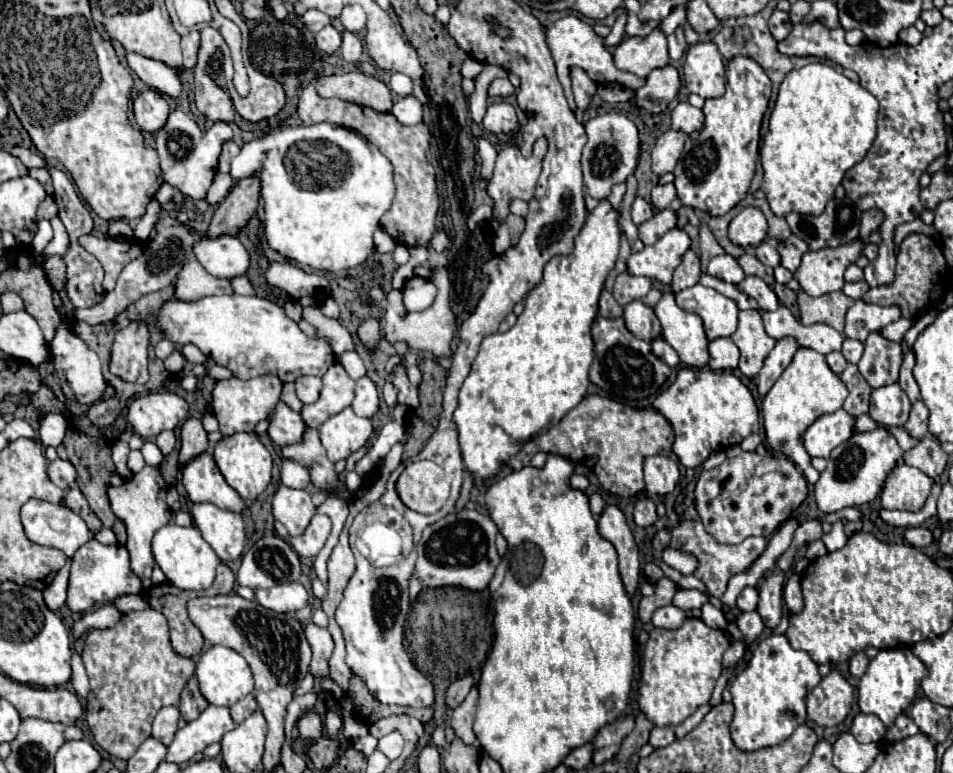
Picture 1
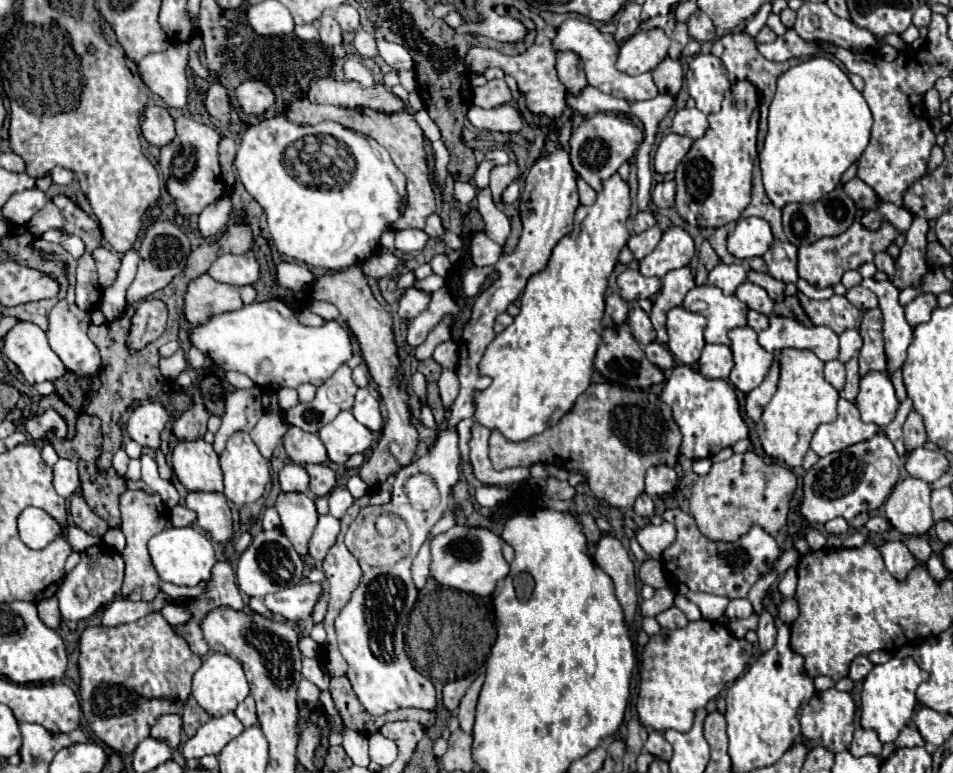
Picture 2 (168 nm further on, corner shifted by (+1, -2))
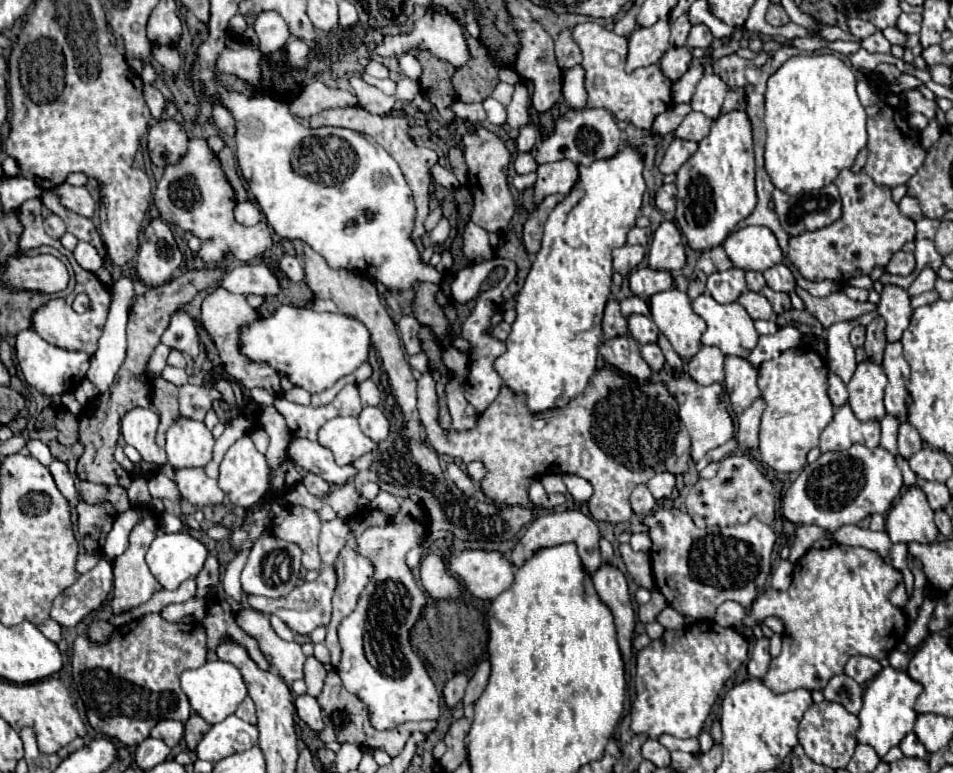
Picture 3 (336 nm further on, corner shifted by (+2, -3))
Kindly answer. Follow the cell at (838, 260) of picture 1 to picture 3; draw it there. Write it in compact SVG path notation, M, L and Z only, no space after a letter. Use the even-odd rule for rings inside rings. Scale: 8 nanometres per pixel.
M843 169L837 175L835 185L837 185L839 195L841 195L841 201L843 201L843 217L839 221L835 221L833 225L829 225L829 227L823 227L823 229L817 229L817 231L809 231L809 233L803 233L799 237L791 237L789 239L787 259L789 259L789 263L807 281L833 279L833 281L845 283L851 277L869 275L875 267L885 267L895 251L899 251L907 241L913 241L915 239L915 221L911 221L905 215L901 215L899 207L891 199L891 189L881 187L881 185L875 185L865 171L851 173L849 169Z

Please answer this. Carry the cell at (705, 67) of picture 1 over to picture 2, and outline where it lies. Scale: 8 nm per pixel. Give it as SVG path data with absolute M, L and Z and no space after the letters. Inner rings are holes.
M698 54L690 62L690 72L696 80L688 80L688 92L694 98L696 108L704 114L718 112L724 92L730 88L722 60L712 54Z

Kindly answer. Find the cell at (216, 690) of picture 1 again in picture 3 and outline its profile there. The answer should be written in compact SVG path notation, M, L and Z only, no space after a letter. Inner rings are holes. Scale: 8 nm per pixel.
M221 659L207 661L199 669L185 671L181 675L181 689L189 697L191 709L195 713L199 713L211 725L223 721L231 713L235 713L237 705L247 697L247 687L245 687L245 681L239 673L239 669L233 663L227 663L227 661L221 661Z

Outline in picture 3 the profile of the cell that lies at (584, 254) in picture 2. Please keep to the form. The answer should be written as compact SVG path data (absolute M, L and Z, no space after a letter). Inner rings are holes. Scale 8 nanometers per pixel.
M627 145L613 159L595 161L589 167L579 167L579 185L585 189L585 195L569 211L565 211L565 203L559 203L545 223L541 251L537 253L525 285L517 295L517 319L505 341L507 351L499 355L493 363L499 377L503 379L503 385L517 395L525 395L525 407L537 417L547 409L555 407L557 401L577 397L595 373L597 351L603 343L601 317L605 303L611 295L611 251L625 245L627 233L635 225L635 217L639 213L645 193L645 181L641 171L641 155Z

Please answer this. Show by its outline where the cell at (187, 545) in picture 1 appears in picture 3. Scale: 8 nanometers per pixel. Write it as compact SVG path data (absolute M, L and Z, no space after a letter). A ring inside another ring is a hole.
M157 533L157 537L153 539L153 543L147 551L147 565L153 573L153 577L165 589L177 589L183 581L195 579L201 573L207 557L209 557L207 547L203 545L201 539L193 537L191 533Z

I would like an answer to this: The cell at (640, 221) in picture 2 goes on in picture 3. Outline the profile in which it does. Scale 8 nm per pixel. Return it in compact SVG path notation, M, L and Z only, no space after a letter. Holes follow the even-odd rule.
M633 227L627 235L627 243L629 245L647 245L651 239L651 229L649 227Z

